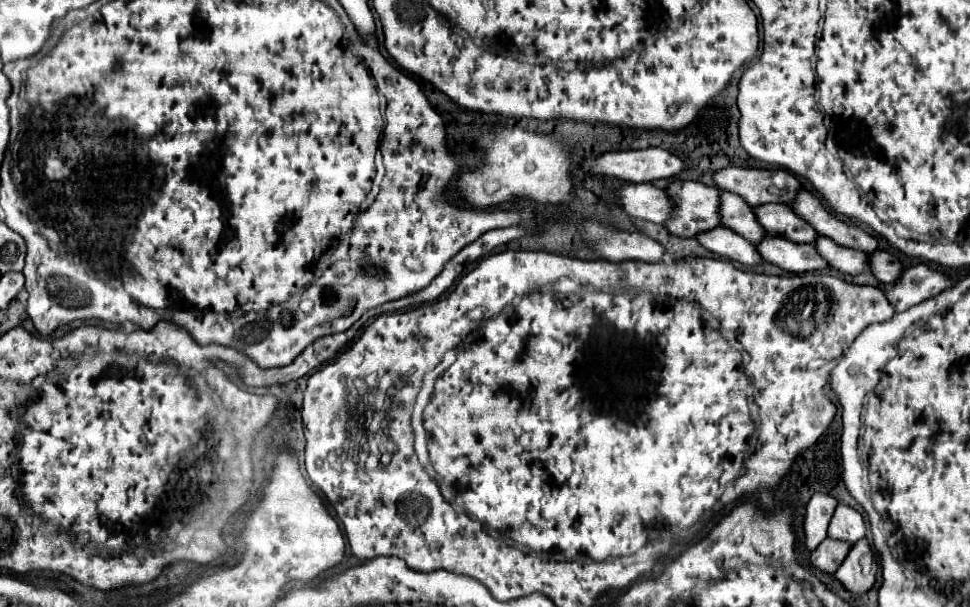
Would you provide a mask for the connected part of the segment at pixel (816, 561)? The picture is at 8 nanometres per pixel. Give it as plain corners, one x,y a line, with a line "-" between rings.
825,539
825,541
811,553
809,559
811,559
811,563
813,563
817,569
821,569
821,571
833,575
833,573
839,569
839,565
845,561
849,549
851,549
851,547
847,547
847,543
837,543
835,539

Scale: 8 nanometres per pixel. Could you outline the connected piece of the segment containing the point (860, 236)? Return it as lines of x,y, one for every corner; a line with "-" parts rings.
801,189
797,191
791,209
805,219
811,227
815,227
815,231
819,235
825,235
829,239
833,239
835,243
843,245
843,247
851,247
851,249
859,249
865,253
871,253
877,249
877,239
871,237
867,231
863,231
861,227
855,225
847,225
845,221
837,219
835,215
831,215
817,197
813,197
809,191

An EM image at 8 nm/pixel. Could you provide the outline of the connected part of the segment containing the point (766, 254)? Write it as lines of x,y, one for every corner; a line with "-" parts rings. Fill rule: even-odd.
765,235
755,245
755,249
763,261
777,265
789,273
807,273
807,271
827,269
827,261
815,251
813,245
799,245
783,237

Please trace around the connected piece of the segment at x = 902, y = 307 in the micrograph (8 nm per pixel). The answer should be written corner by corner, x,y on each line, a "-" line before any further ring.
913,265
909,269
903,269
901,277
889,285
885,295
895,311
907,311
913,305
939,295
951,285
953,281
943,273
933,271
925,265

